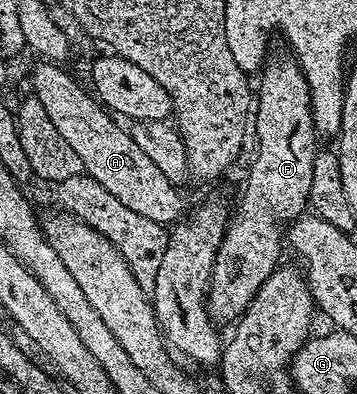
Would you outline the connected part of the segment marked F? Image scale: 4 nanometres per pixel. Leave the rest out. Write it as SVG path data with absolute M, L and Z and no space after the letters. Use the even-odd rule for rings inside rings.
M269 57L259 78L261 84L255 87L258 113L253 164L249 167L237 212L234 215L232 212L228 220L219 252L219 274L207 295L209 318L217 325L236 324L245 314L257 290L282 262L281 243L283 247L283 228L287 221L303 215L310 206L311 177L319 152L319 136L313 124L305 75L292 57Z

